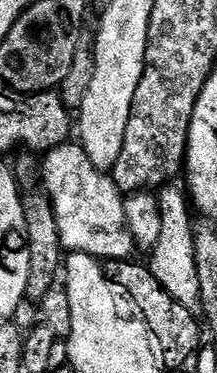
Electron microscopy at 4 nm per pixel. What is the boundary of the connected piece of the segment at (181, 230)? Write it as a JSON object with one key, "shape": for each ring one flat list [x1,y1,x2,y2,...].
{"shape":[[174,183,163,185,157,194,161,220,160,239,149,254,148,267,160,287,164,287,164,291,168,291,176,303,197,312,201,308,201,301,200,281,195,269,194,222,190,217,192,211,187,190,177,189,176,186]]}

